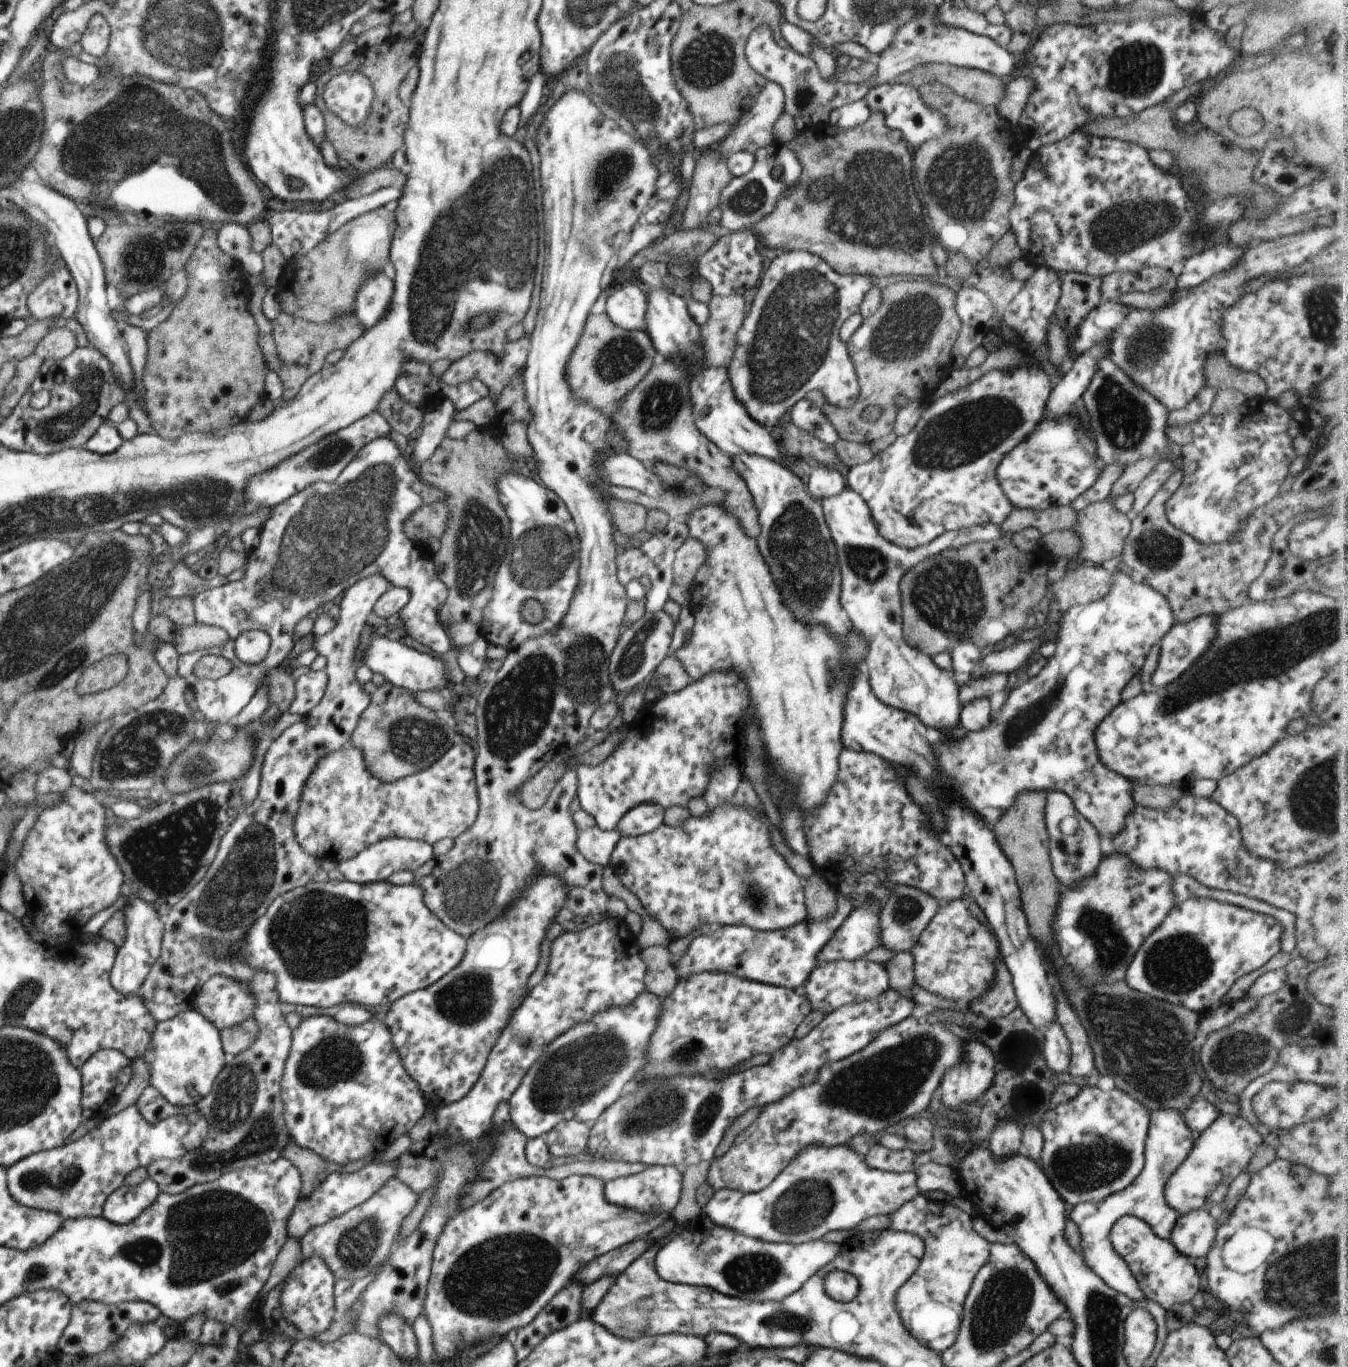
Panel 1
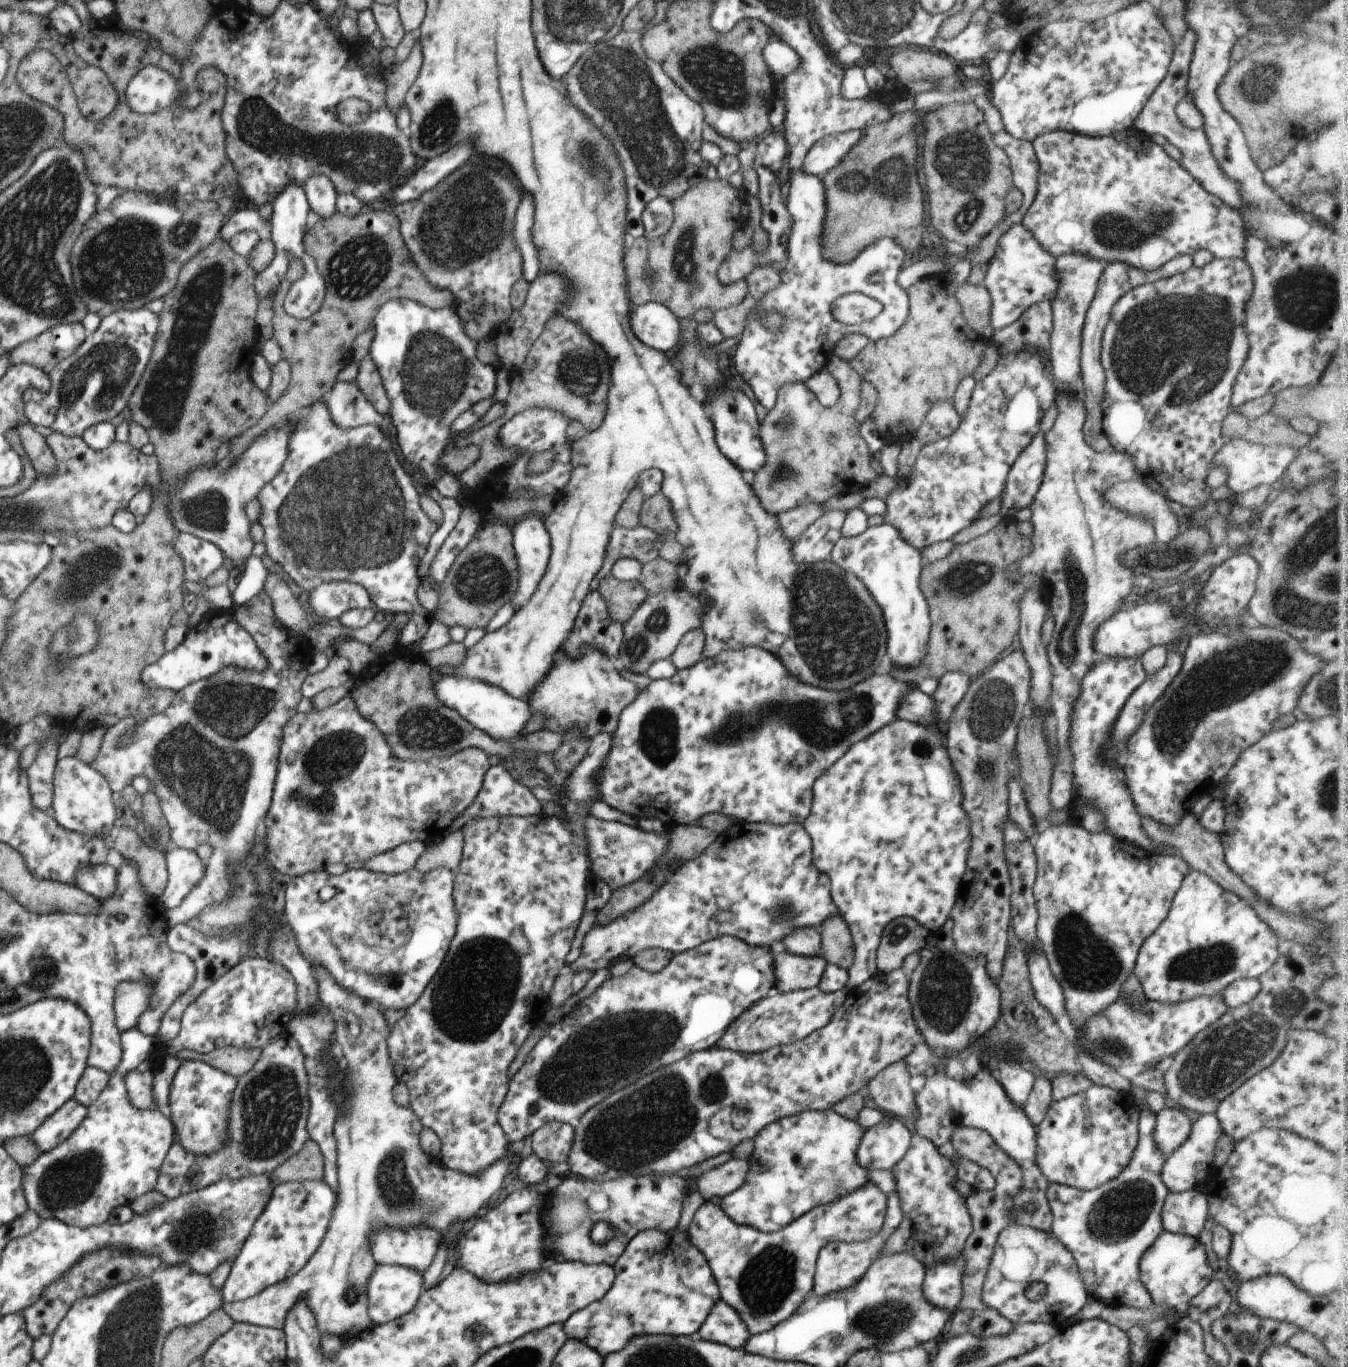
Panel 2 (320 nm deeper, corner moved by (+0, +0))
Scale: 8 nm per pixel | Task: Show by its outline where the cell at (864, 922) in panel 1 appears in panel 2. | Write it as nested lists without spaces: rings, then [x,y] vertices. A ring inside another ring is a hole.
[[[777,948],[772,956],[774,990],[786,993],[816,987],[826,963],[822,956],[802,957]]]

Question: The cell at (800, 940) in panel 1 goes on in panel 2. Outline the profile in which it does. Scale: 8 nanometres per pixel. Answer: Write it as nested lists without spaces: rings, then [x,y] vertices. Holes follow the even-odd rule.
[[[723,935],[719,938],[705,941],[699,946],[687,949],[686,951],[675,953],[669,959],[669,962],[657,972],[649,972],[633,965],[624,974],[618,977],[610,976],[605,982],[602,982],[588,997],[585,997],[579,1004],[575,1003],[568,1013],[559,1017],[546,1033],[533,1046],[527,1054],[523,1065],[508,1080],[508,1087],[503,1099],[496,1112],[496,1119],[501,1130],[504,1132],[505,1138],[512,1143],[515,1140],[524,1140],[525,1136],[529,1136],[535,1129],[543,1126],[545,1123],[557,1121],[569,1123],[569,1126],[577,1126],[579,1117],[594,1104],[601,1102],[612,1092],[622,1089],[624,1086],[630,1085],[638,1078],[645,1077],[651,1071],[659,1067],[667,1066],[672,1062],[681,1060],[684,1056],[695,1051],[702,1051],[711,1048],[722,1037],[733,1021],[748,1009],[752,1004],[765,998],[767,994],[774,990],[774,974],[772,969],[772,956],[777,948],[768,949],[767,947],[752,947],[746,942],[732,937],[731,935]]]

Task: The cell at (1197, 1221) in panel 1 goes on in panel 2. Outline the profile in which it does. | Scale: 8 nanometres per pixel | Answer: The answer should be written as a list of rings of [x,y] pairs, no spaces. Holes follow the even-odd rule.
[[[1191,1188],[1178,1193],[1167,1193],[1160,1212],[1160,1219],[1163,1231],[1169,1231],[1173,1234],[1182,1234],[1197,1237],[1201,1230],[1210,1222],[1207,1219],[1208,1202],[1204,1193],[1204,1188]]]

